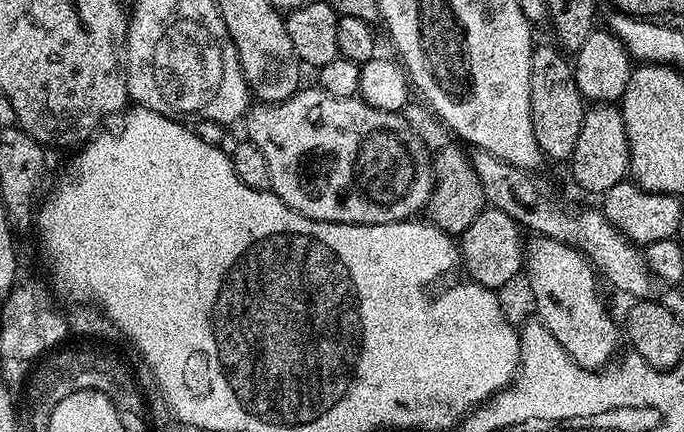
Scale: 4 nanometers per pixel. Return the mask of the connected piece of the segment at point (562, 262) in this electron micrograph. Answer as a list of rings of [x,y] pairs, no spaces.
[[[533,235],[531,239],[532,241],[529,239],[526,244],[526,276],[528,272],[528,288],[532,291],[532,300],[536,303],[537,314],[540,315],[537,316],[539,323],[543,324],[546,330],[550,330],[554,338],[558,338],[562,350],[566,350],[570,358],[578,362],[578,366],[593,370],[605,367],[617,355],[616,347],[619,346],[620,340],[622,344],[622,332],[617,321],[616,324],[612,321],[612,316],[600,297],[601,281],[596,269],[577,248],[554,242],[545,236]]]

